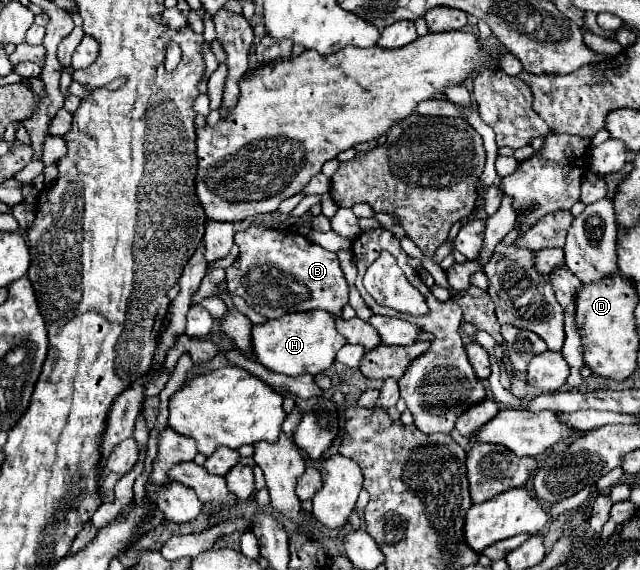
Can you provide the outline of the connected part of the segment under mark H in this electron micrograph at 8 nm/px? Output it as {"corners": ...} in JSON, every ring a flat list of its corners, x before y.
{"corners":[[324,310,292,312,264,324,252,326,252,354,258,364,272,372,296,376,296,374,318,374,332,366,336,352,346,344,334,328,334,320]]}

